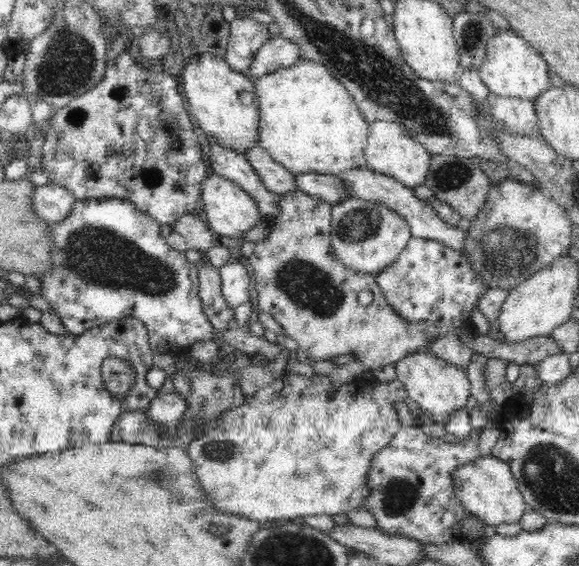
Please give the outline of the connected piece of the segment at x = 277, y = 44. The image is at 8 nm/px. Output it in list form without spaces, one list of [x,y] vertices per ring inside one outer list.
[[[280,35],[271,38],[257,51],[253,65],[245,75],[255,81],[258,77],[267,75],[277,68],[291,67],[303,59],[301,46]]]

